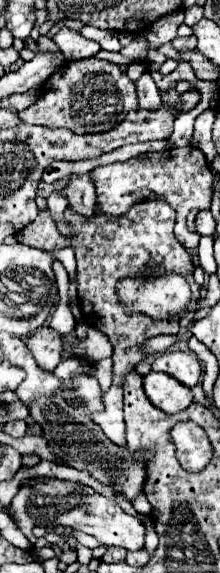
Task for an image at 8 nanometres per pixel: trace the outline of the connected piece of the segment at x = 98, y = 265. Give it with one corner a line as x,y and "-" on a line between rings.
143,200
139,206
131,206
129,212
121,218
113,218
113,216
103,216
103,214
95,214
93,218
85,218
85,216
79,216
73,208
67,208
65,210
65,222
69,224
71,228
71,236
65,236
61,234
59,230
59,224
57,220
51,216
49,208
43,206
39,210
39,216
27,224
27,228
23,228
19,234
17,234
17,240
23,242
23,244
31,244
35,248
43,248
43,250
61,250
61,248
73,248
75,250
75,256
77,256
77,286
79,286
79,306
81,306
81,320
93,328
99,328
99,332
103,332
111,344
113,344
113,384
111,388
105,392
103,396
103,402
105,402
105,412
101,414
95,414
93,420
103,428
105,436
119,444
119,446
125,446
125,422
123,422
123,390
119,388
121,386
121,376
125,372
131,372
135,368
137,362
145,360
143,352
141,352
141,344
145,338
151,338
151,336
157,336
157,334
177,334
177,320
151,320
147,316
143,316
141,312
131,312
125,304
119,302
117,298
117,288
115,284
119,280
123,280
125,276
143,276
143,278
159,278
159,276
165,276
165,274
171,274
171,272
179,272
181,276
185,276
185,280
191,284
191,290
193,290
193,300
199,300
199,290
201,286
195,284
193,280
193,270
195,270
195,262
191,258
191,254
179,244
179,240
175,240
175,234
173,234
173,226
175,226
175,210
163,202
163,200

